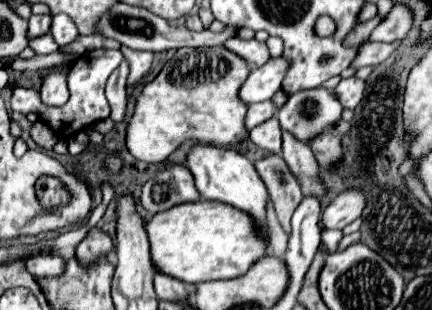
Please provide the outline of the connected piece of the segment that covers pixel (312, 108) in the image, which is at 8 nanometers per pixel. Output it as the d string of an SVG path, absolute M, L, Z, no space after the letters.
M318 87L290 95L286 105L278 111L278 121L280 127L288 129L296 139L310 143L312 135L332 131L332 125L340 119L340 113L342 107L338 99L334 99L332 91Z

